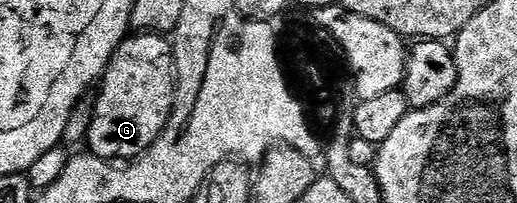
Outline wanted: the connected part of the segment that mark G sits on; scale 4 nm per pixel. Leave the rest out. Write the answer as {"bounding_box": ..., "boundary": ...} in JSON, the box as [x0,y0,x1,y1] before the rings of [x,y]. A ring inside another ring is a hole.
{"bounding_box":[86,33,176,161],"boundary":[[[160,33],[129,34],[118,45],[116,52],[112,54],[112,59],[98,84],[94,125],[90,125],[90,133],[86,140],[87,150],[100,159],[109,161],[135,161],[139,159],[152,148],[154,141],[158,141],[158,137],[166,129],[175,104],[176,59],[172,55],[171,42]]]}

